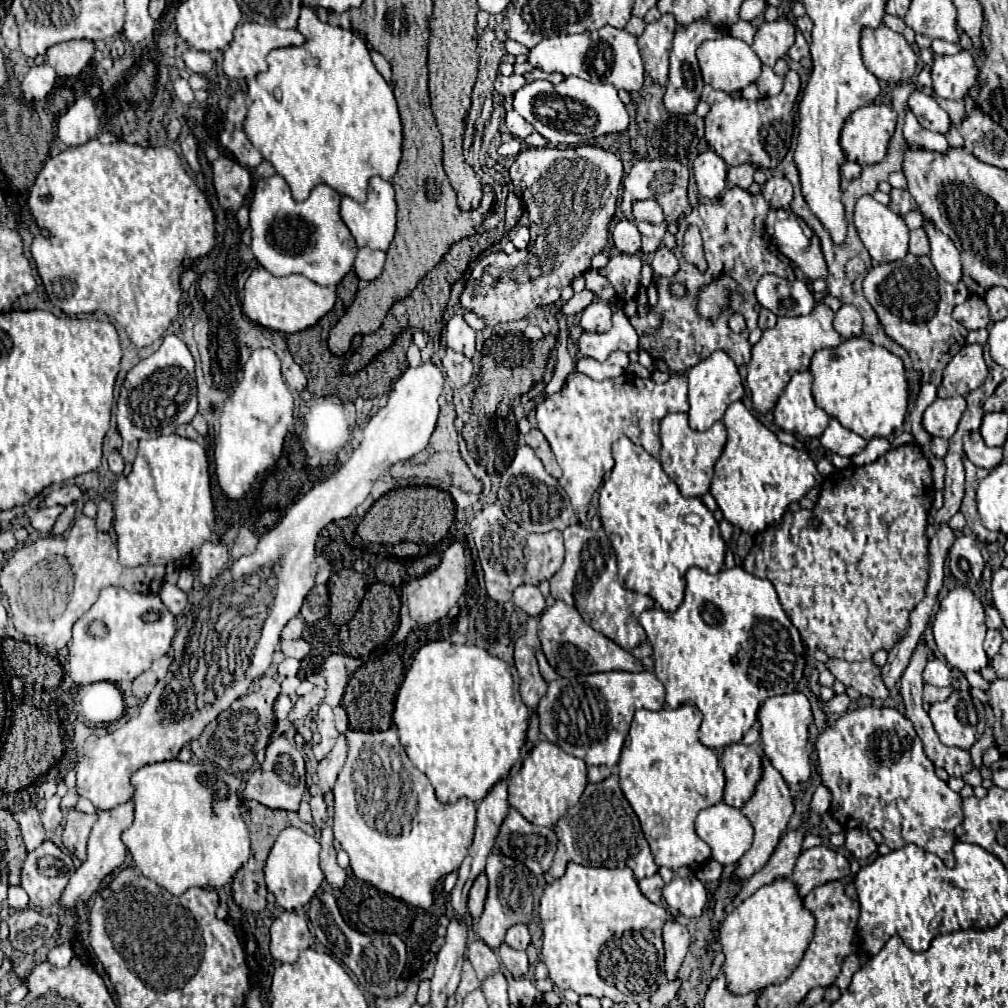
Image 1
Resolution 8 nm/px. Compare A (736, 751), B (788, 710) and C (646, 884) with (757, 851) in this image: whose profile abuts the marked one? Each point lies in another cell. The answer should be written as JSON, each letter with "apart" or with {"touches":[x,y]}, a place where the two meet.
{"A":{"touches":[757,781]},"B":{"touches":[777,770]},"C":"apart"}

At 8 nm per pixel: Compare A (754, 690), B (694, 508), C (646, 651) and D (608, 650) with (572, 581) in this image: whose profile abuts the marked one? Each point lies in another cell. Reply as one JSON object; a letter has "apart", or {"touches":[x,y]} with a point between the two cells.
{"A":{"touches":[641,625]},"B":{"touches":[617,571]},"C":{"touches":[638,645]},"D":{"touches":[591,626]}}

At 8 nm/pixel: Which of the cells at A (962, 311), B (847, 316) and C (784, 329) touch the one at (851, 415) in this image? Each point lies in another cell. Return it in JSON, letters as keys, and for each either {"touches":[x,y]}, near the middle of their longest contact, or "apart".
{"A":"apart","B":{"touches":[852,336]},"C":{"touches":[823,348]}}

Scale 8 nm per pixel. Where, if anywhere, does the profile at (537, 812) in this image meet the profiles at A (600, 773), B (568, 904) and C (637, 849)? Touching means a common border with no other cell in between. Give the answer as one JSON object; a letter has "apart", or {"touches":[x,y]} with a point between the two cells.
{"A":{"touches":[586,774]},"B":"apart","C":{"touches":[573,805]}}

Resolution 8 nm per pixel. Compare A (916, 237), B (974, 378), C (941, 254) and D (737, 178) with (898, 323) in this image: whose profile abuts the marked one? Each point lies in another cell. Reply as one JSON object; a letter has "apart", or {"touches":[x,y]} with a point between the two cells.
{"A":{"touches":[917,255]},"B":{"touches":[947,364]},"C":{"touches":[939,274]},"D":"apart"}

